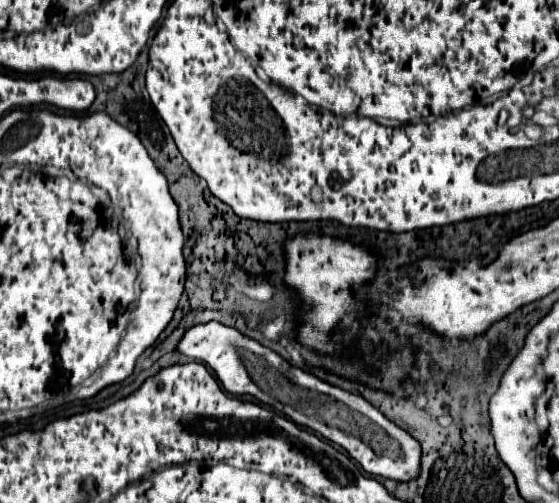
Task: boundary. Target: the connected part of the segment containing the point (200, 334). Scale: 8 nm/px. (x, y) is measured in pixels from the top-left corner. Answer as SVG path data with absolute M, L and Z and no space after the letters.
M220 322L198 324L184 334L178 344L178 352L192 360L206 362L230 394L254 396L258 402L268 404L292 418L292 422L306 426L328 442L342 446L368 474L384 476L396 482L408 482L420 476L422 448L420 442L408 436L408 432L390 422L362 396L344 392L300 368L292 368L276 352L260 346L256 340L242 336L238 330Z

